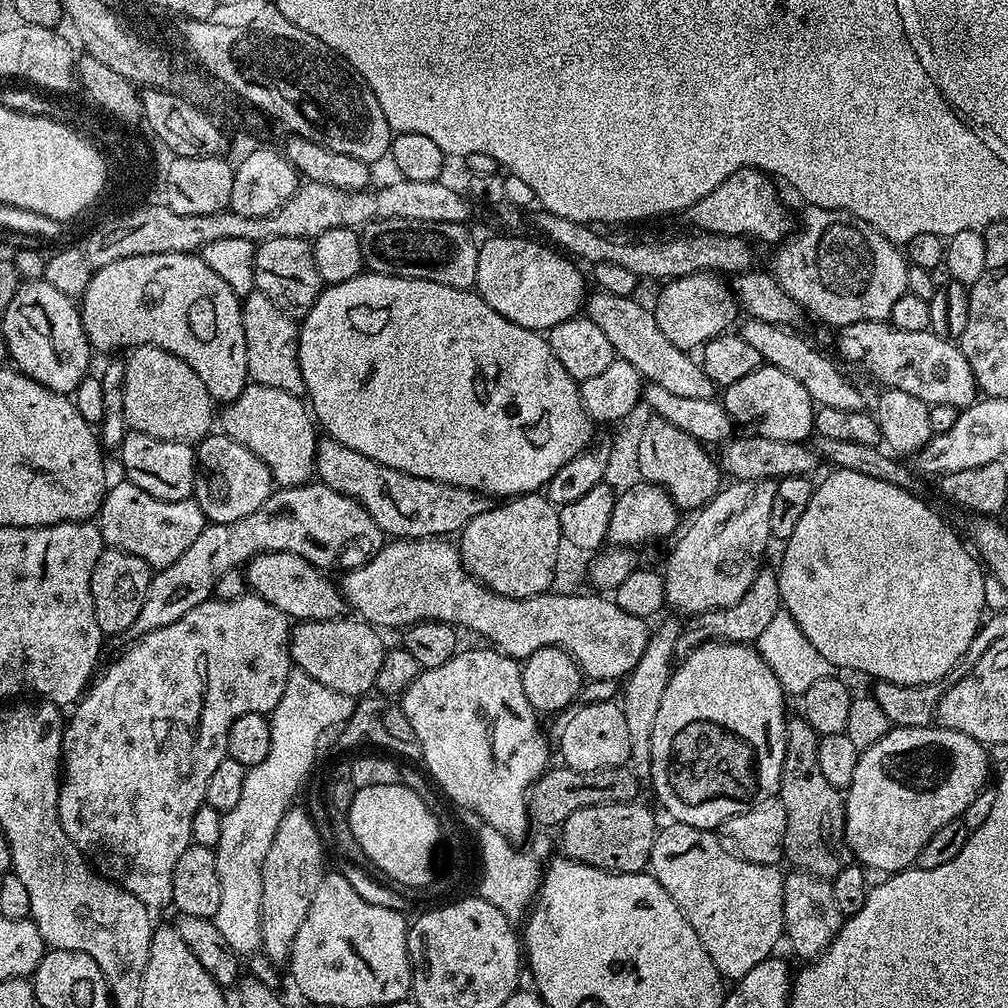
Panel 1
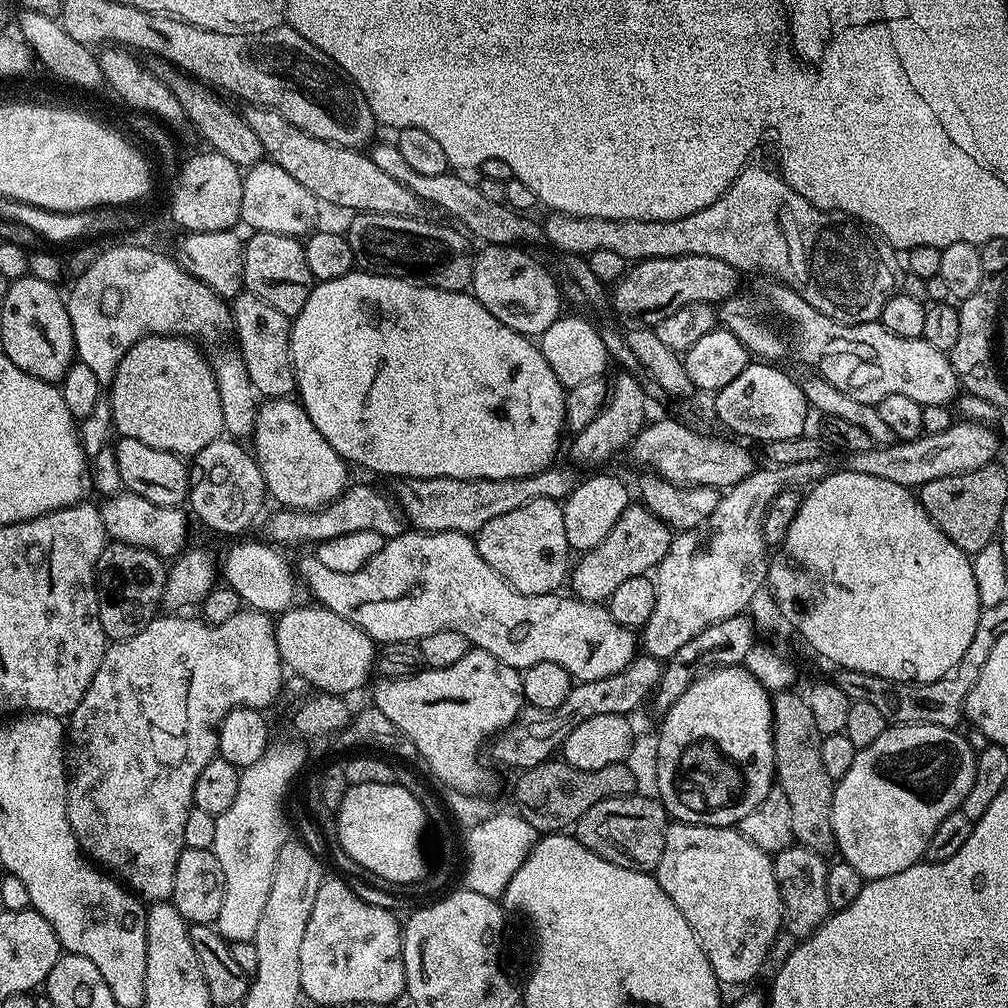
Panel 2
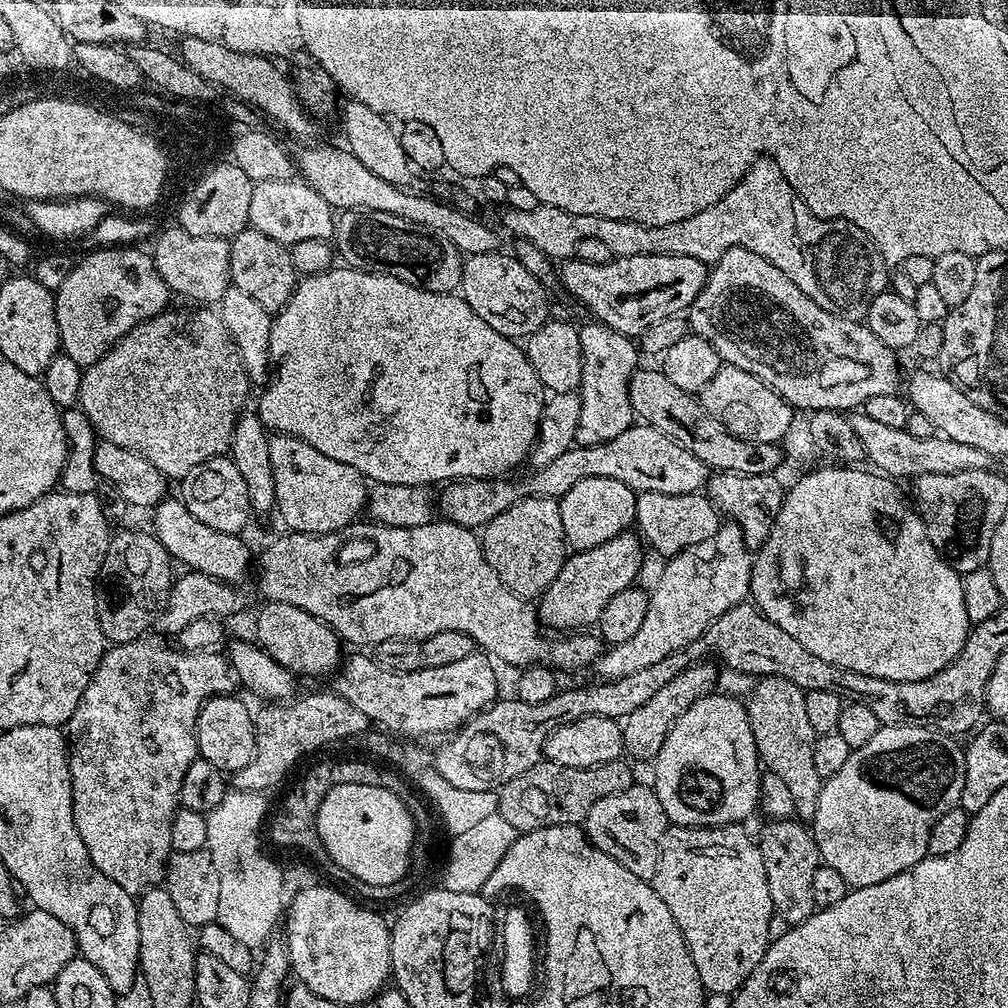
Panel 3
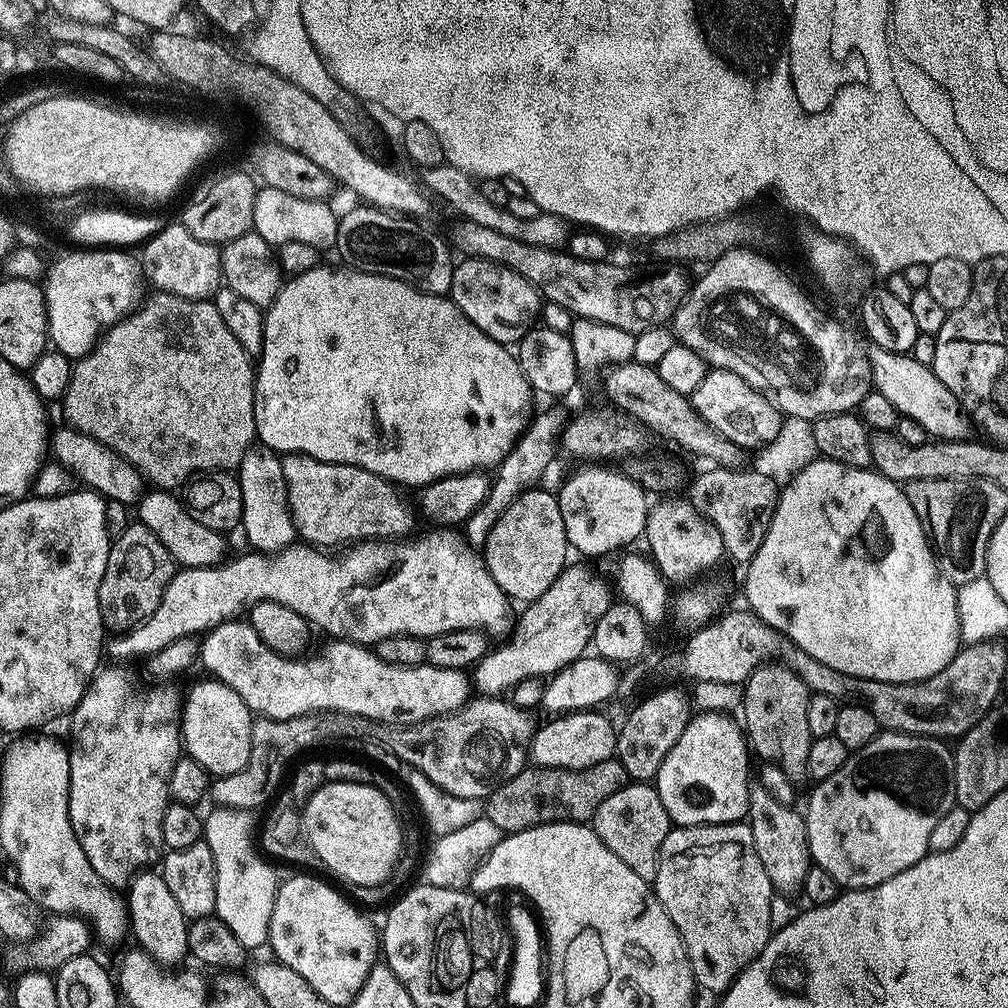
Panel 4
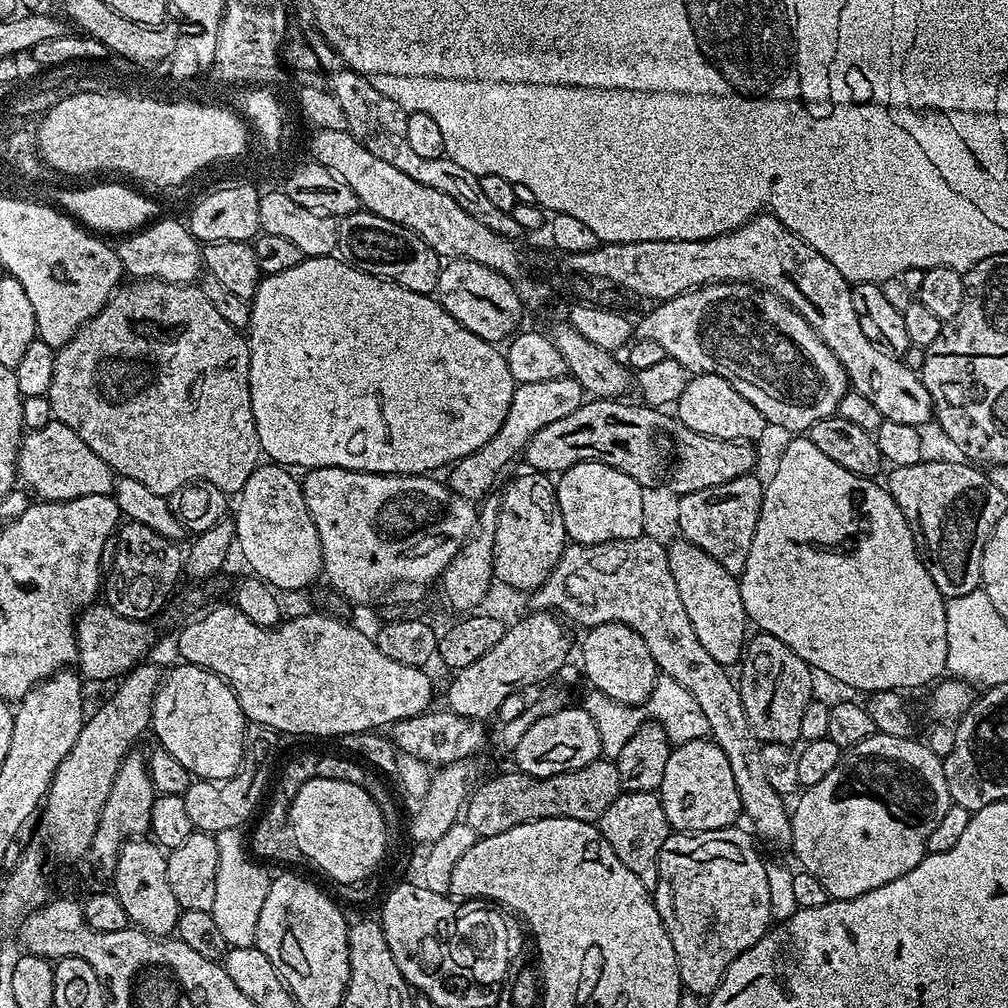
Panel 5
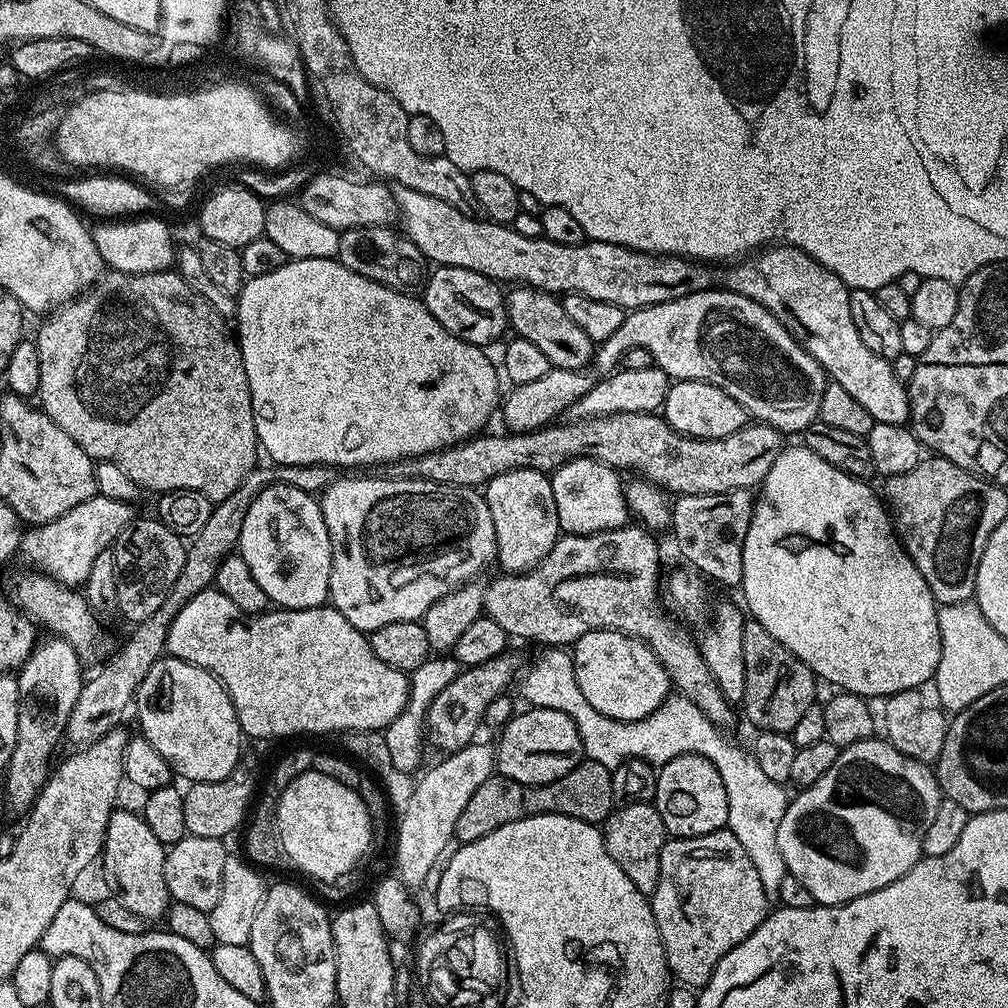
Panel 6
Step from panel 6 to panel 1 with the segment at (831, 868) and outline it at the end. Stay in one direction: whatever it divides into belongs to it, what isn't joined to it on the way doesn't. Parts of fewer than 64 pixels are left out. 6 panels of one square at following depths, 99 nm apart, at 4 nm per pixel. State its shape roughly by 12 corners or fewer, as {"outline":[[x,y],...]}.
{"outline":[[889,727],[844,796],[851,855],[913,867],[989,783],[985,745]]}

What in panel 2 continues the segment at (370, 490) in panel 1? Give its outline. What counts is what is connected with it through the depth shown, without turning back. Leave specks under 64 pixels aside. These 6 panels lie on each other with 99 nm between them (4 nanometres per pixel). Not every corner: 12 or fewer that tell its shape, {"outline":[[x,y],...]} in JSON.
{"outline":[[578,476],[396,478],[417,532],[475,534],[534,498],[563,501]]}

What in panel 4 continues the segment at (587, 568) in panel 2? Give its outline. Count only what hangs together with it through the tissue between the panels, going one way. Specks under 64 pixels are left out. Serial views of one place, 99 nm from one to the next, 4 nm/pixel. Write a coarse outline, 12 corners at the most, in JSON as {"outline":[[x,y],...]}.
{"outline":[[565,567],[470,680],[500,698],[589,651],[608,588]]}

